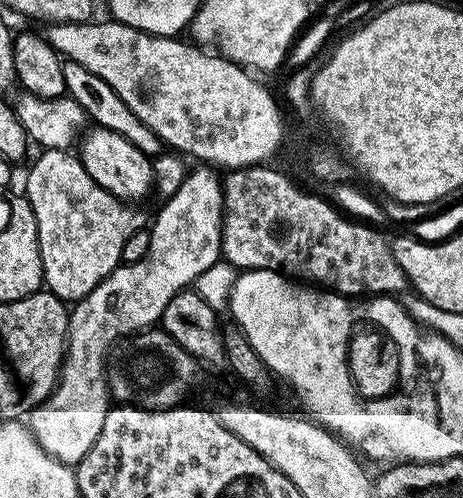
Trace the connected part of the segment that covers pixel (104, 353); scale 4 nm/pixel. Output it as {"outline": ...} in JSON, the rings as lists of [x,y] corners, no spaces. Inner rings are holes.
{"outline":[[[196,166],[196,169],[185,175],[182,186],[163,201],[156,221],[150,225],[150,246],[138,262],[121,263],[106,279],[98,282],[86,298],[75,301],[68,314],[68,344],[64,347],[64,362],[60,366],[60,379],[46,402],[42,402],[33,412],[27,413],[26,427],[32,438],[46,454],[58,462],[75,466],[79,464],[94,446],[98,434],[102,434],[102,422],[110,407],[106,361],[117,342],[135,336],[136,333],[151,329],[166,310],[166,302],[174,294],[185,291],[195,285],[197,278],[204,270],[221,259],[220,235],[224,217],[224,186],[217,169],[212,166]]]}

